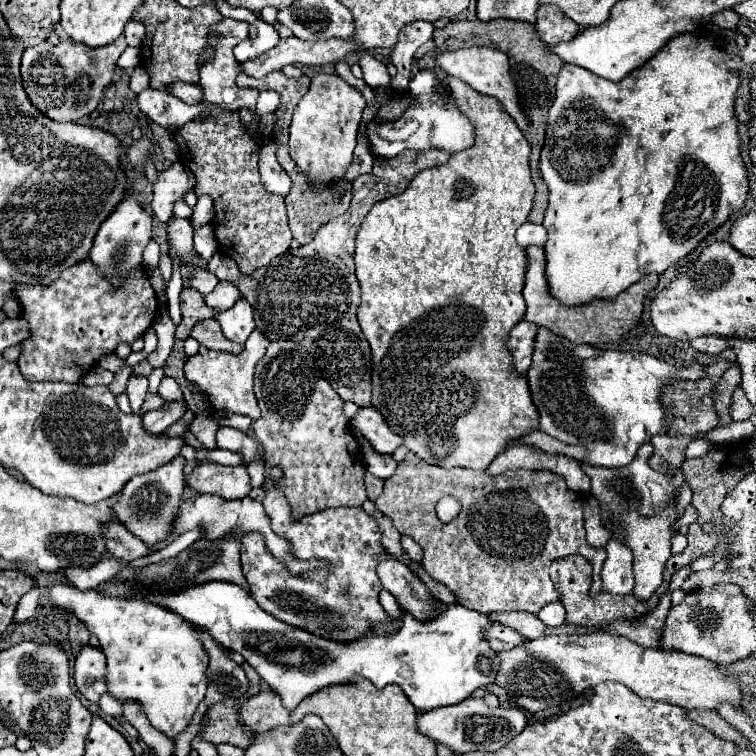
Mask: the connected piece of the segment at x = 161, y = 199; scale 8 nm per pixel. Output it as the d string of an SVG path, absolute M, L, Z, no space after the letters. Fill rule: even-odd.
M182 162L172 164L170 168L158 172L158 182L154 186L152 212L158 222L166 224L172 216L172 206L178 200L184 200L186 192L194 190L196 176Z

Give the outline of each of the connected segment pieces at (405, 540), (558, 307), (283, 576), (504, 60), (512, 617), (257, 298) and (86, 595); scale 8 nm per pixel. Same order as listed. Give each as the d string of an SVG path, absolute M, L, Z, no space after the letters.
M402 536L400 544L402 544L402 550L408 554L408 558L412 562L420 562L422 560L422 548L410 536Z
M528 246L526 248L526 286L524 286L524 300L526 300L526 320L534 322L538 326L544 326L552 330L554 334L560 334L574 344L606 344L620 340L630 328L634 328L642 316L644 298L650 290L658 286L658 274L646 274L636 284L626 288L618 298L614 300L590 300L586 304L578 306L566 306L560 300L554 300L550 294L550 286L546 280L546 256L544 246Z
M264 486L264 492L266 498L262 504L272 520L272 528L292 542L294 556L330 560L332 568L330 572L314 570L306 572L306 576L290 576L286 568L282 568L282 564L266 552L262 536L244 536L240 540L242 570L246 570L250 588L254 588L254 600L274 618L320 636L330 636L332 640L356 640L370 636L372 622L388 620L386 610L378 602L382 584L376 574L376 556L384 550L384 546L376 520L362 508L326 508L302 518L300 522L292 522L284 494L274 486Z
M460 48L460 50L452 50L452 52L438 52L436 58L436 68L444 70L450 76L456 76L460 80L464 80L466 84L470 84L472 88L476 88L482 94L494 96L502 108L516 120L516 124L520 126L520 130L526 130L526 116L522 114L522 110L518 108L518 98L516 98L516 88L514 82L510 78L510 68L508 68L508 56L502 54L500 50L494 48Z
M492 612L490 620L496 620L504 626L514 628L520 636L526 636L526 640L546 636L546 634L586 634L588 632L588 628L578 628L568 624L550 628L536 614L530 614L530 612Z
M432 148L426 152L402 152L394 156L394 160L374 158L372 172L354 180L350 208L340 218L324 224L310 244L290 248L286 254L276 256L268 266L254 270L250 276L244 276L238 270L238 264L222 254L210 258L208 270L220 280L230 280L240 288L254 308L256 328L270 342L294 340L304 346L342 400L370 406L370 346L356 318L360 308L360 282L354 274L356 234L372 204L402 194L414 174L424 168L442 166L450 156L450 152Z
M52 582L46 590L54 606L76 614L98 636L108 658L108 692L122 702L140 702L150 724L168 738L176 738L192 722L192 714L208 684L208 656L192 626L172 610L146 600L110 598L100 590L78 590L70 582Z

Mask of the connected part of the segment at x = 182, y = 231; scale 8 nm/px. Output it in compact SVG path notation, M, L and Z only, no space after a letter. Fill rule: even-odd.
M174 218L168 224L168 240L172 244L170 248L170 256L178 256L180 262L192 262L190 260L190 252L194 250L192 244L192 226L188 220L182 218Z

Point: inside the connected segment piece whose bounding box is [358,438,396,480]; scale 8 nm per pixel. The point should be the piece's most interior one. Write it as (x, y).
(380, 465)

